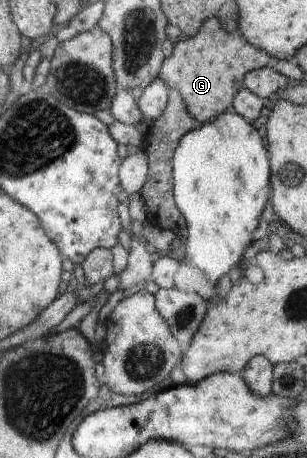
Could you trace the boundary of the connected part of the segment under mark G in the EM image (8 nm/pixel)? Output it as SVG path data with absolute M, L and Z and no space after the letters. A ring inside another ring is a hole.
M213 17L207 19L195 35L184 37L173 45L172 55L164 58L157 77L167 89L179 93L187 113L201 125L211 121L216 113L230 111L232 98L241 89L243 76L271 61L268 53L249 45L239 33L225 33Z

